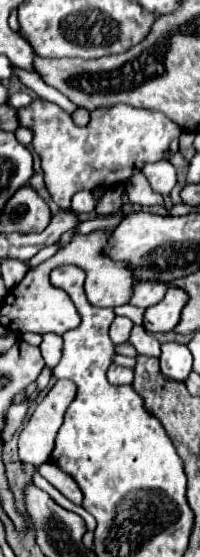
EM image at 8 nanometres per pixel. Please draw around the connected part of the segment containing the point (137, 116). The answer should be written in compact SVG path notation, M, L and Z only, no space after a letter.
M34 99L28 107L18 109L18 119L20 125L34 131L32 145L42 159L46 187L62 209L70 207L76 191L100 183L126 183L144 163L160 161L170 143L182 135L182 129L160 111L134 109L122 103L94 109L86 127L78 127L64 109L44 99Z

